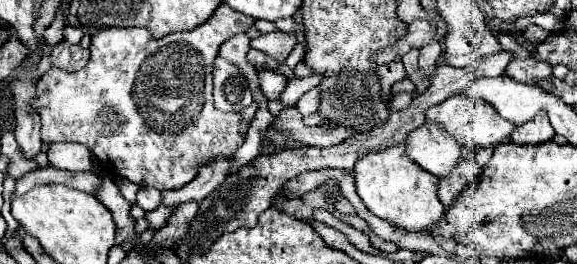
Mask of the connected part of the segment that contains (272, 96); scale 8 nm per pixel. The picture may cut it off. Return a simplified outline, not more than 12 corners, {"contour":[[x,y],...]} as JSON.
{"contour":[[274,70],[258,74],[268,100],[278,100],[288,78]]}

